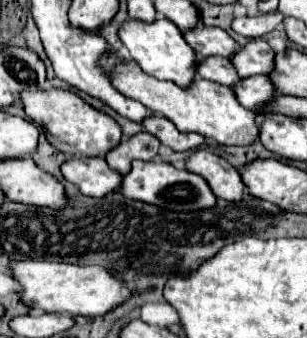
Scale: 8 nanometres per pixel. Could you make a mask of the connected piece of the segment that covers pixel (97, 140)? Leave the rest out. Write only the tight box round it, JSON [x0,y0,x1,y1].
[21,90,121,156]

